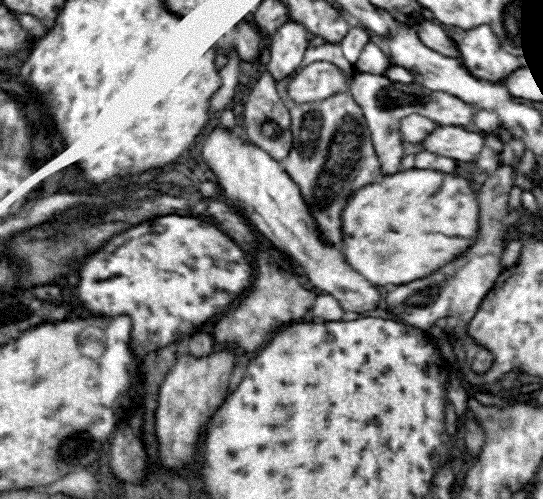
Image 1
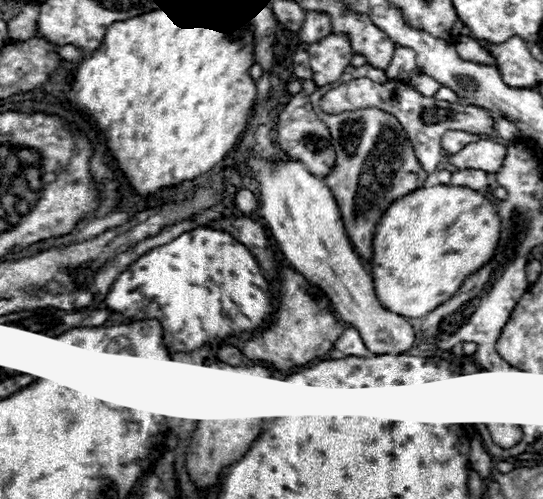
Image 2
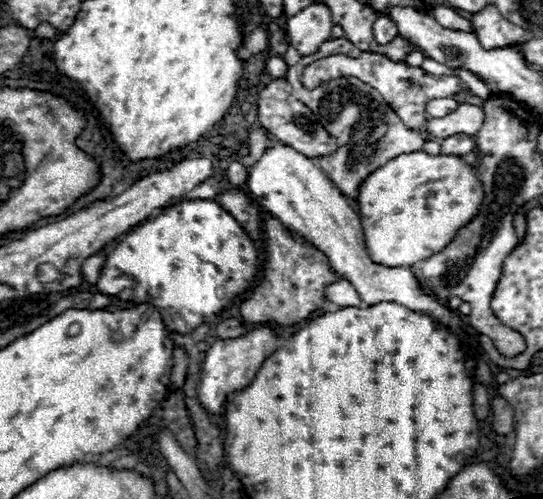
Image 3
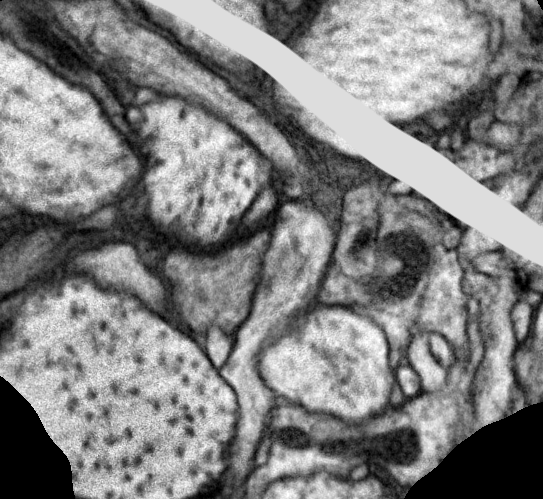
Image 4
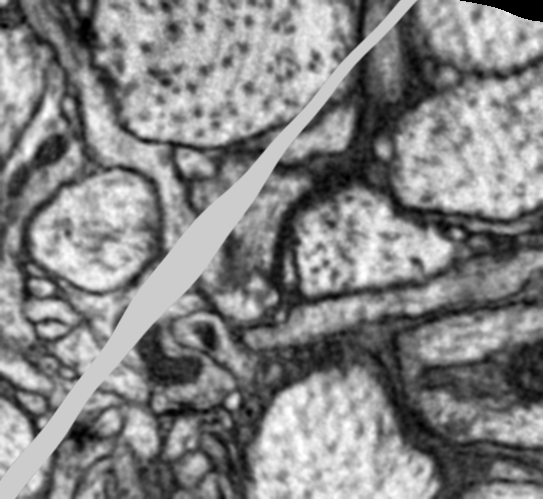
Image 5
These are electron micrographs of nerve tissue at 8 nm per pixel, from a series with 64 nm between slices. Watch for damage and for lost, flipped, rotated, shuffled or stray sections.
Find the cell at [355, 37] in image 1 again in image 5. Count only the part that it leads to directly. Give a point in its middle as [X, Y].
[108, 424]

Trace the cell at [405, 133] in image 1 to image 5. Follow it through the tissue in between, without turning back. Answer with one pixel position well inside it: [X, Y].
[52, 329]

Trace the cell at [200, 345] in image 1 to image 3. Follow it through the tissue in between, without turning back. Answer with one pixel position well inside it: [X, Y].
[229, 329]

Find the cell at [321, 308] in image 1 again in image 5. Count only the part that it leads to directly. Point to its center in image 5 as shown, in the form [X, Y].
[193, 165]

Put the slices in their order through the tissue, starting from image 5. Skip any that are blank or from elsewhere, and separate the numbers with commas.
5, 4, 3, 2, 1

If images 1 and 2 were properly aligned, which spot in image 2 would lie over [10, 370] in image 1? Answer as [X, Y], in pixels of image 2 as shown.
[34, 418]

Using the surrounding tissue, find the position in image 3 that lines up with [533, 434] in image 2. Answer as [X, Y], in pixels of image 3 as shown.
[537, 345]

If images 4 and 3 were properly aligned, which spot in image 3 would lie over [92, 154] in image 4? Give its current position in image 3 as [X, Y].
[119, 335]

